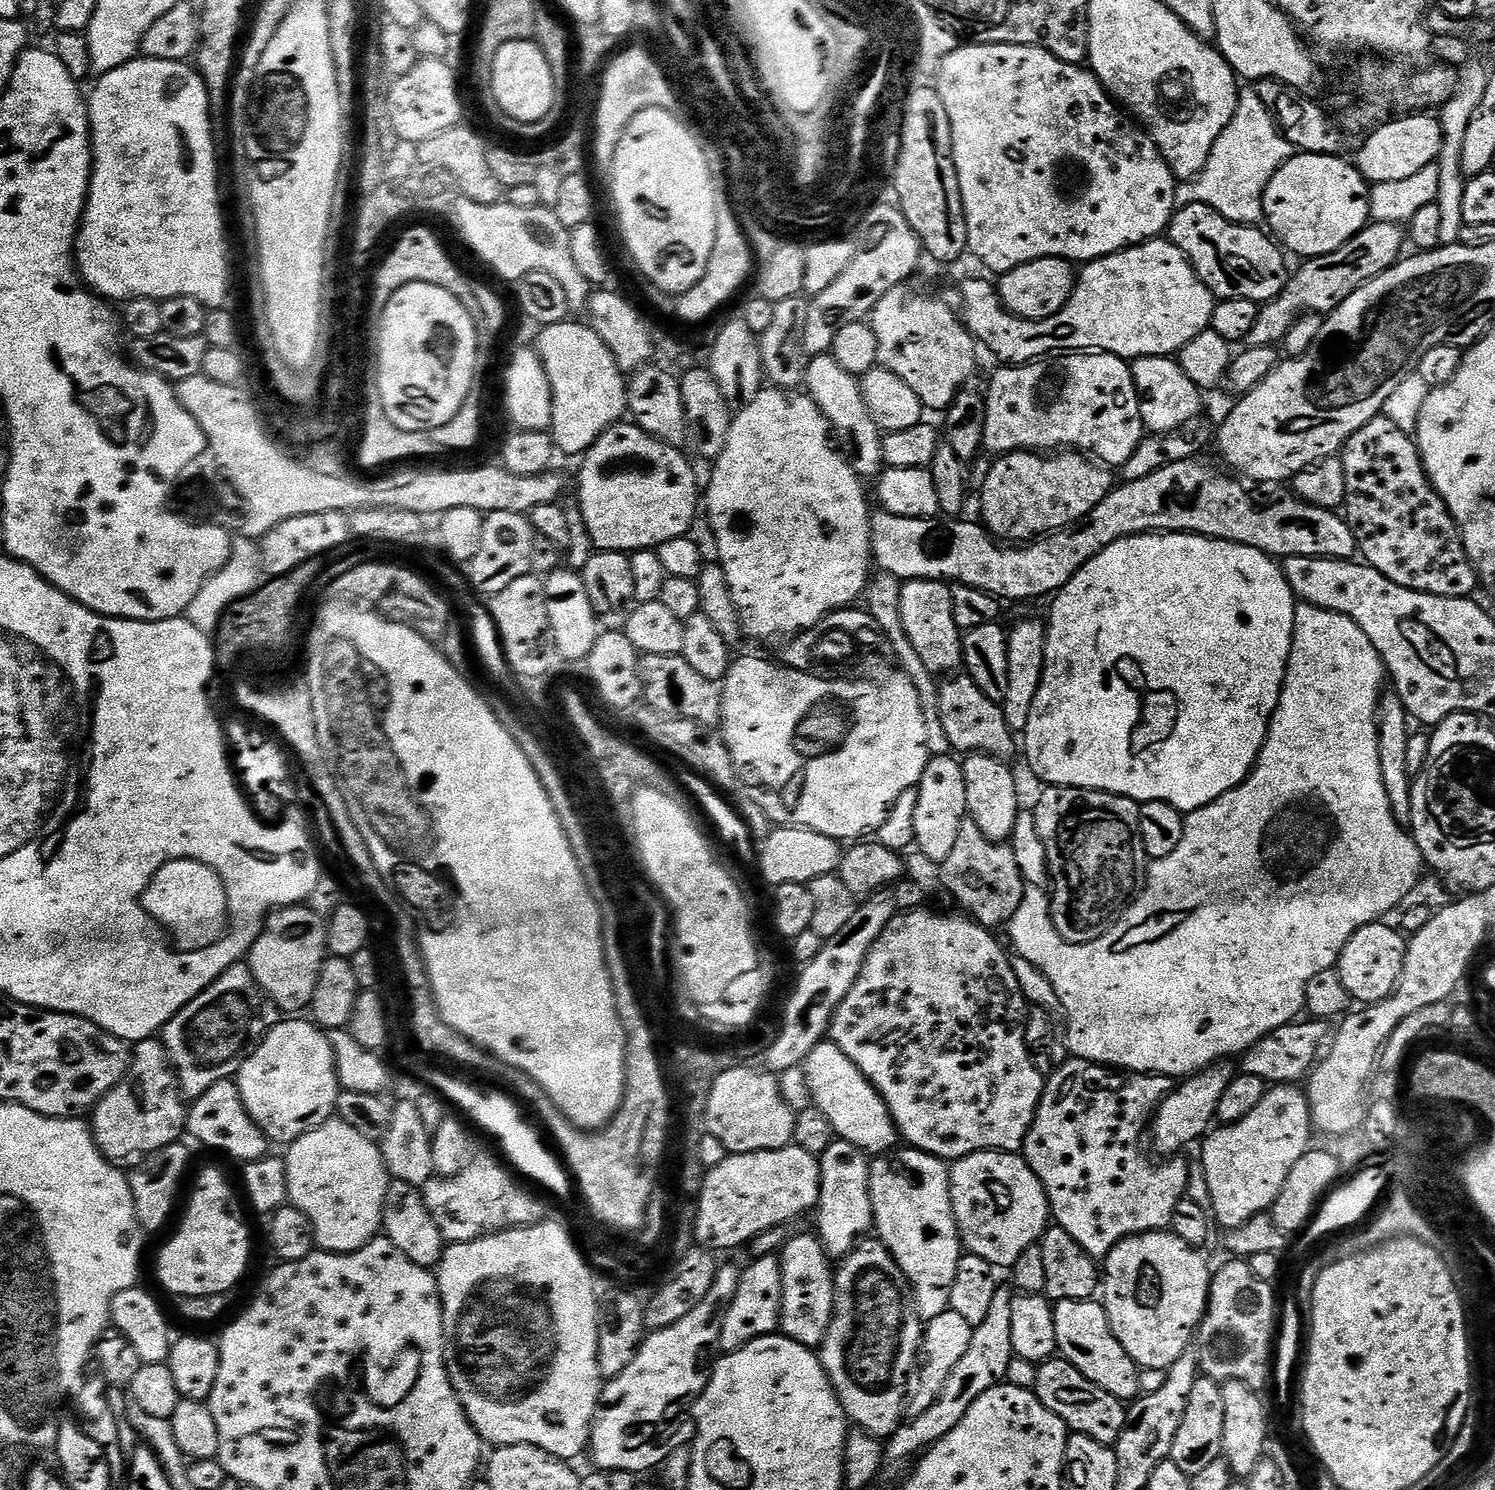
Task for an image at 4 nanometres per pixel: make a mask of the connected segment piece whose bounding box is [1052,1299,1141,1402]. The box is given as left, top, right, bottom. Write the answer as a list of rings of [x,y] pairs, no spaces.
[[[1058,1300],[1052,1309],[1054,1314],[1054,1334],[1059,1355],[1069,1360],[1075,1368],[1082,1370],[1094,1386],[1102,1386],[1106,1394],[1131,1402],[1141,1395],[1140,1368],[1122,1350],[1122,1342],[1114,1338],[1114,1330],[1108,1321],[1103,1303],[1090,1300]]]

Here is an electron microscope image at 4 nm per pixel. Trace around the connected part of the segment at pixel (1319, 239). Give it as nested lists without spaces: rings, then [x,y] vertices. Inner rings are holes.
[[[1301,152],[1292,155],[1277,170],[1274,178],[1270,178],[1264,191],[1264,220],[1266,224],[1269,224],[1267,227],[1271,235],[1282,242],[1289,253],[1292,251],[1294,255],[1300,256],[1299,258],[1330,254],[1338,250],[1338,246],[1342,246],[1347,240],[1358,235],[1362,229],[1368,227],[1372,215],[1368,201],[1370,185],[1356,168],[1355,163],[1351,159],[1344,159],[1343,155],[1327,156]]]

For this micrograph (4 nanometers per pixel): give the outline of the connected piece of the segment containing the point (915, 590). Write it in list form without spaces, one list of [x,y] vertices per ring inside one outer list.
[[[907,581],[901,590],[901,620],[915,653],[930,672],[952,674],[961,667],[964,659],[962,630],[954,622],[954,610],[950,610],[950,587],[945,581]]]

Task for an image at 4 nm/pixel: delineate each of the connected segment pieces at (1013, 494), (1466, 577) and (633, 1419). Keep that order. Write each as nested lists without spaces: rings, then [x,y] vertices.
[[[1027,450],[1006,452],[993,460],[996,461],[980,492],[980,512],[989,533],[1004,542],[1032,542],[1050,532],[1058,532],[1090,514],[1090,510],[1094,510],[1094,506],[1098,506],[1098,502],[1102,502],[1114,487],[1114,479],[1107,467],[1075,450],[1060,450],[1055,454],[1037,454]]]
[[[1381,414],[1366,422],[1358,434],[1350,437],[1339,457],[1346,470],[1346,498],[1342,515],[1354,534],[1363,563],[1390,578],[1390,582],[1415,592],[1459,600],[1471,597],[1472,591],[1478,588],[1476,567],[1464,549],[1460,527],[1450,514],[1446,502],[1436,493],[1436,487],[1428,480],[1424,459],[1420,457],[1415,439],[1409,433],[1398,430],[1390,418]]]
[[[721,1263],[716,1270],[716,1277],[702,1302],[686,1314],[674,1326],[663,1328],[657,1332],[645,1335],[634,1362],[622,1370],[622,1374],[615,1376],[613,1380],[603,1385],[600,1393],[600,1407],[596,1409],[596,1416],[592,1419],[592,1438],[590,1441],[590,1456],[597,1469],[614,1471],[630,1471],[635,1474],[648,1472],[651,1468],[659,1469],[664,1459],[675,1448],[683,1448],[689,1443],[690,1428],[684,1425],[680,1415],[684,1408],[691,1409],[696,1400],[704,1392],[708,1384],[710,1369],[714,1364],[714,1349],[720,1343],[722,1334],[722,1322],[726,1318],[726,1310],[734,1302],[734,1294],[738,1294],[738,1282],[740,1281],[741,1265]]]

